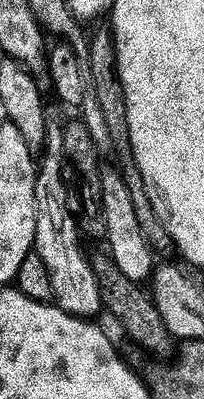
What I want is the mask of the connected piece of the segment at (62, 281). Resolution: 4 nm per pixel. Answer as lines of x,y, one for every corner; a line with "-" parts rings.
49,122
46,145
38,159
36,172
36,233
34,253
42,258
53,286
55,306
79,319
91,320
103,312
103,291
92,264
82,249
82,234
77,218
68,208
68,187
64,184
64,128

